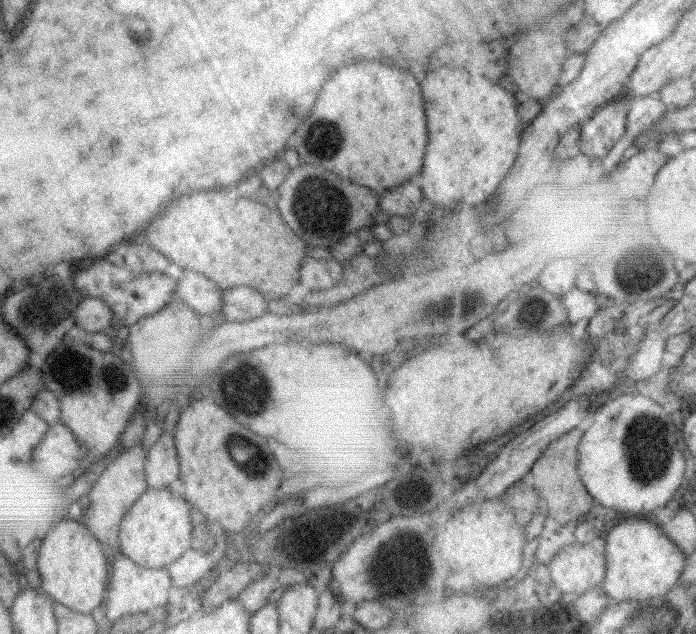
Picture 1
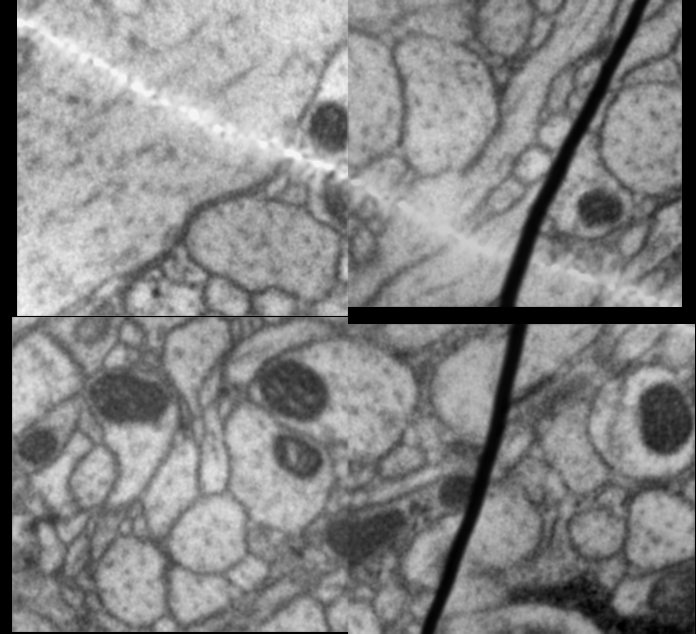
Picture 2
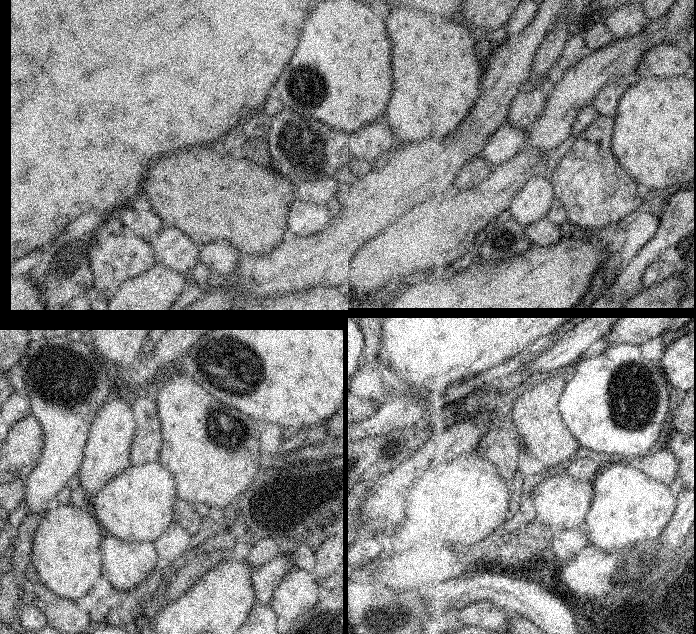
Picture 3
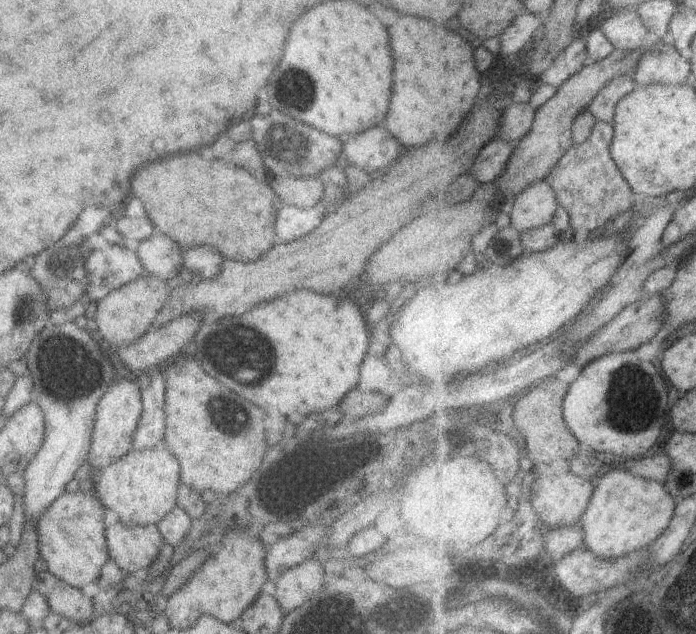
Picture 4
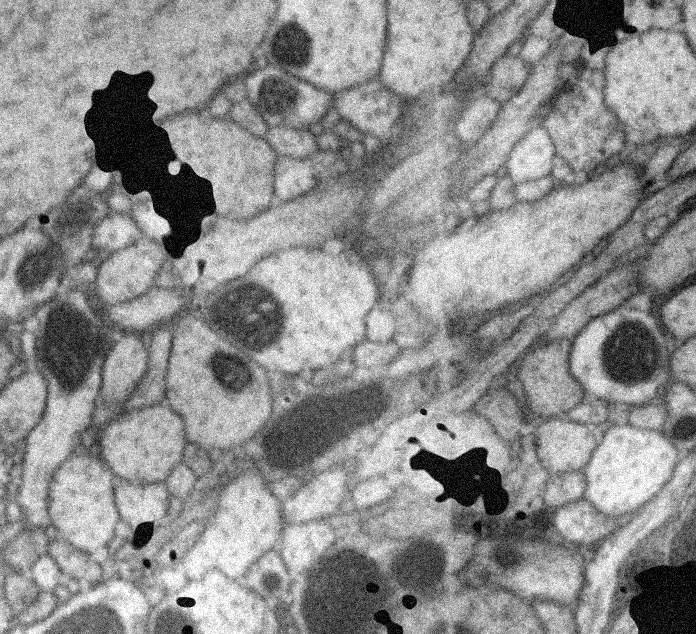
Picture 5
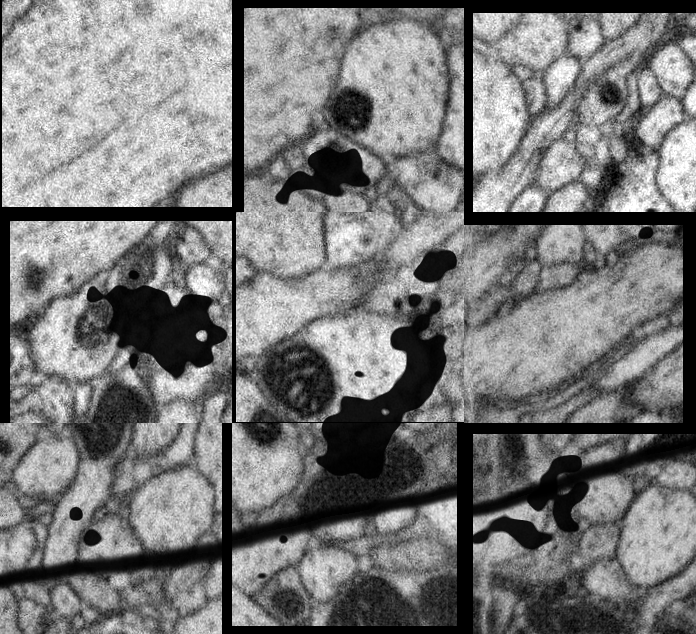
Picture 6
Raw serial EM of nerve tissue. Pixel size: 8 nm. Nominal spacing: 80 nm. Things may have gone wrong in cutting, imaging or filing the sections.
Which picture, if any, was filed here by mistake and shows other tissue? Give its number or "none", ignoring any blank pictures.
none

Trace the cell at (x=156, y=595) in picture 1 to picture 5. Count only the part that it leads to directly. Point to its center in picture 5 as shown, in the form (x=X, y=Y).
(x=140, y=508)

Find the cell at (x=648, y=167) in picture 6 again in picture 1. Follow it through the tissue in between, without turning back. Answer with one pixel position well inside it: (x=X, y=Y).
(x=634, y=267)

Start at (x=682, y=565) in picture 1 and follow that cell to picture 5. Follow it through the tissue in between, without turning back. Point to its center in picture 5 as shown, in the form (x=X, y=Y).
(x=631, y=466)

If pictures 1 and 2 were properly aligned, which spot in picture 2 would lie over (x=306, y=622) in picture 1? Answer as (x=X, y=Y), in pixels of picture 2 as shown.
(x=367, y=629)

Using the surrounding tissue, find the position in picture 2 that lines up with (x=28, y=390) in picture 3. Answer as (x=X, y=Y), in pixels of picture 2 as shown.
(x=92, y=421)

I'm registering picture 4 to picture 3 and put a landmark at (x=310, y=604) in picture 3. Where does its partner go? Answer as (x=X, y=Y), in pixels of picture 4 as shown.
(x=316, y=592)

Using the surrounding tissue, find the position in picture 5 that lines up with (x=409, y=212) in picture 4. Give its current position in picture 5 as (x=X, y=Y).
(x=408, y=168)

